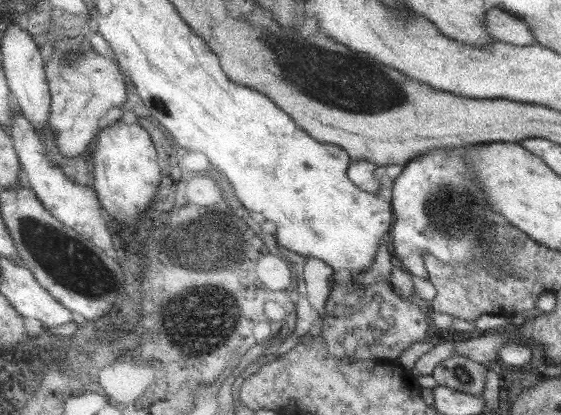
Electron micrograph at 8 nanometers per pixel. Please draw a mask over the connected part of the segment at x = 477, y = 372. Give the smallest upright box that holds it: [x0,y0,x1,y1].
[430,356,486,397]

